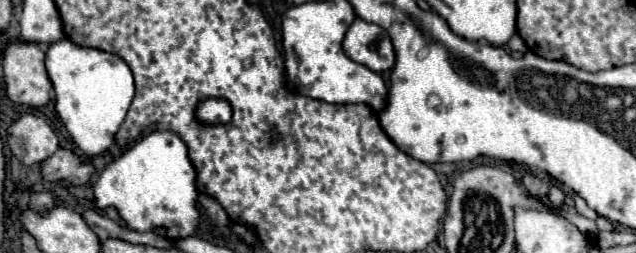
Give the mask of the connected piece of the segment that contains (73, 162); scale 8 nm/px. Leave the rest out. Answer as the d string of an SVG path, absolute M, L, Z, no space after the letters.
M59 149L55 155L51 155L47 161L43 161L41 171L43 171L43 177L47 181L67 179L69 183L81 185L81 183L89 181L91 173L93 173L93 167L83 165L71 151Z

